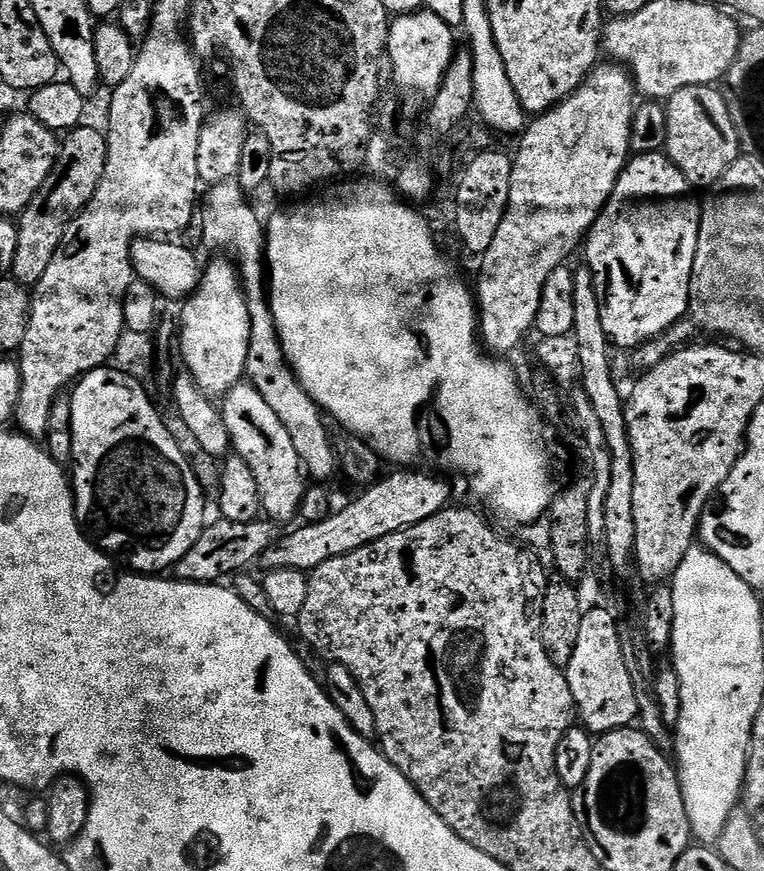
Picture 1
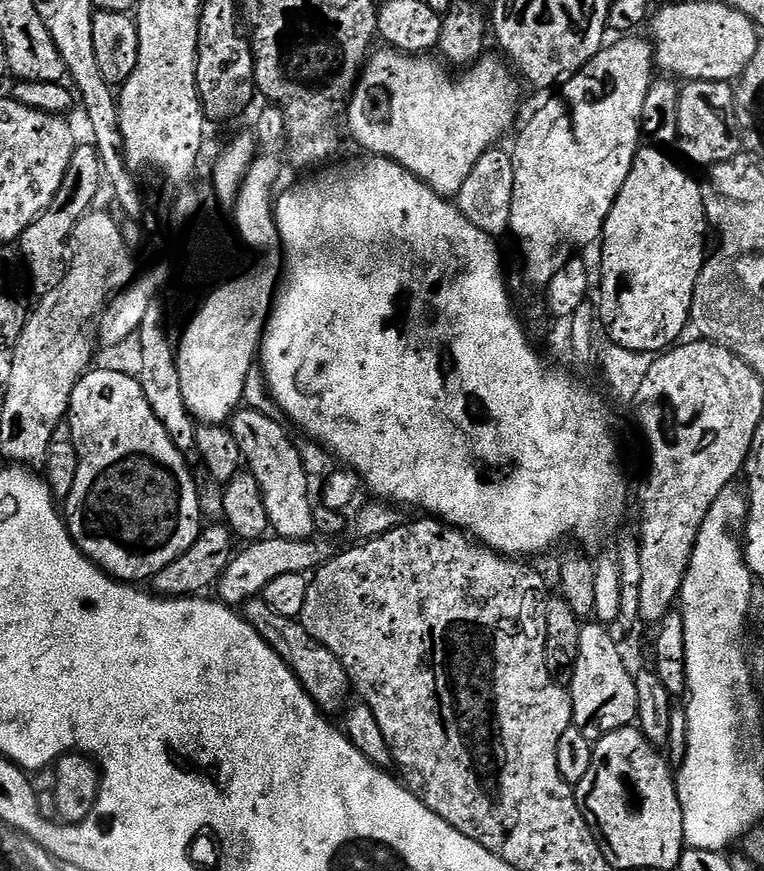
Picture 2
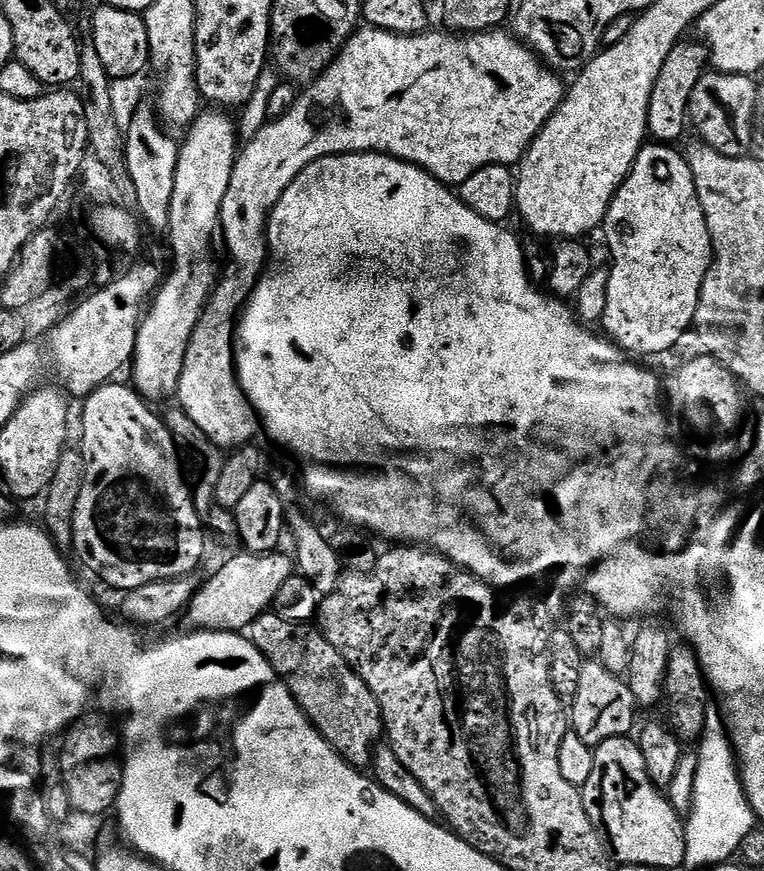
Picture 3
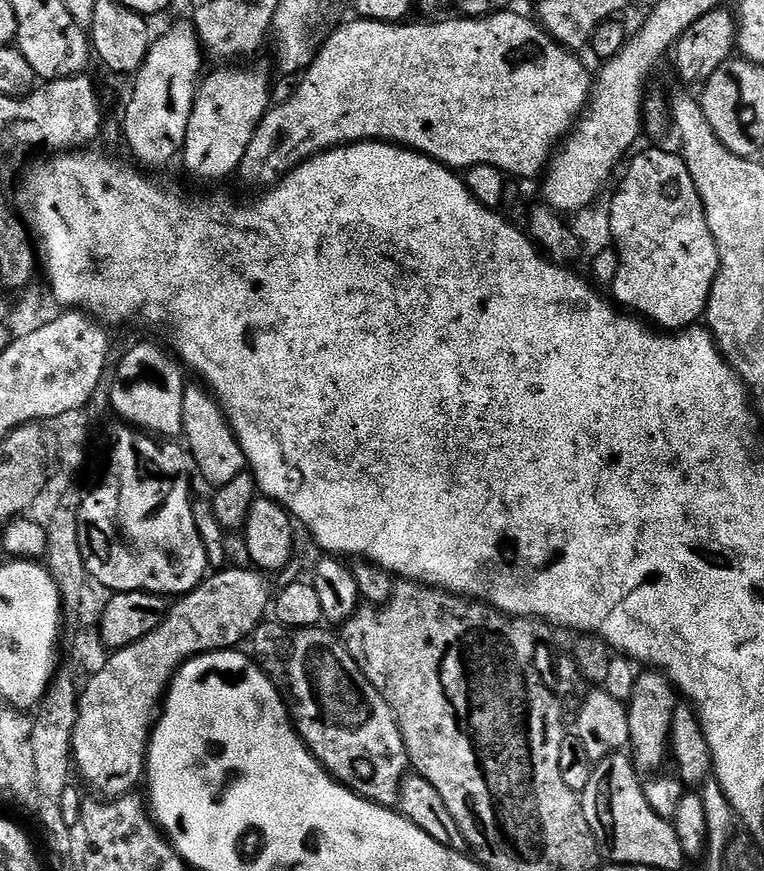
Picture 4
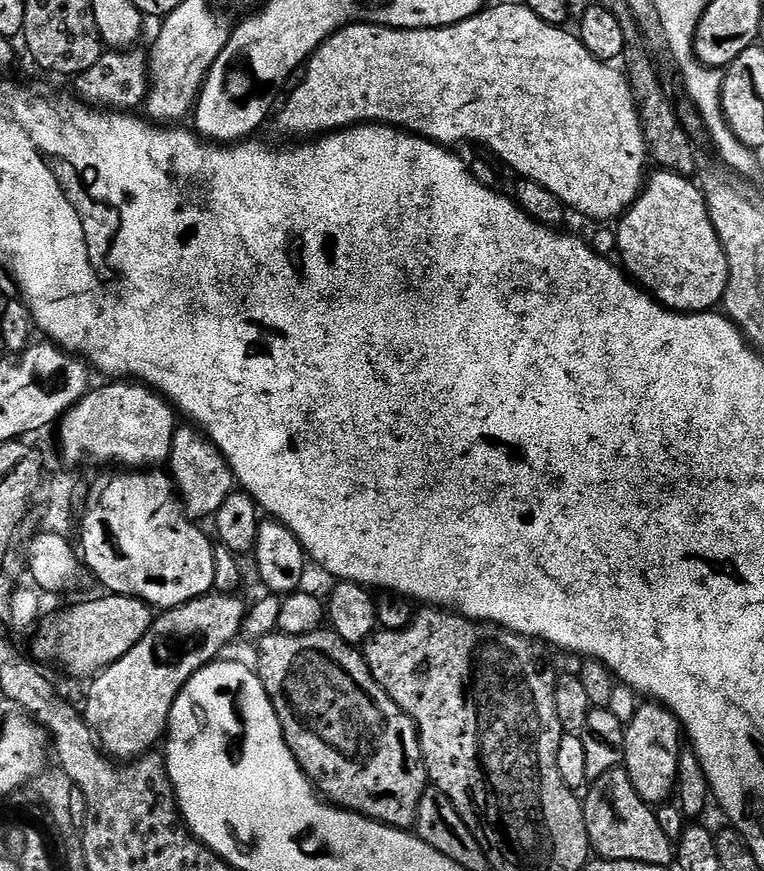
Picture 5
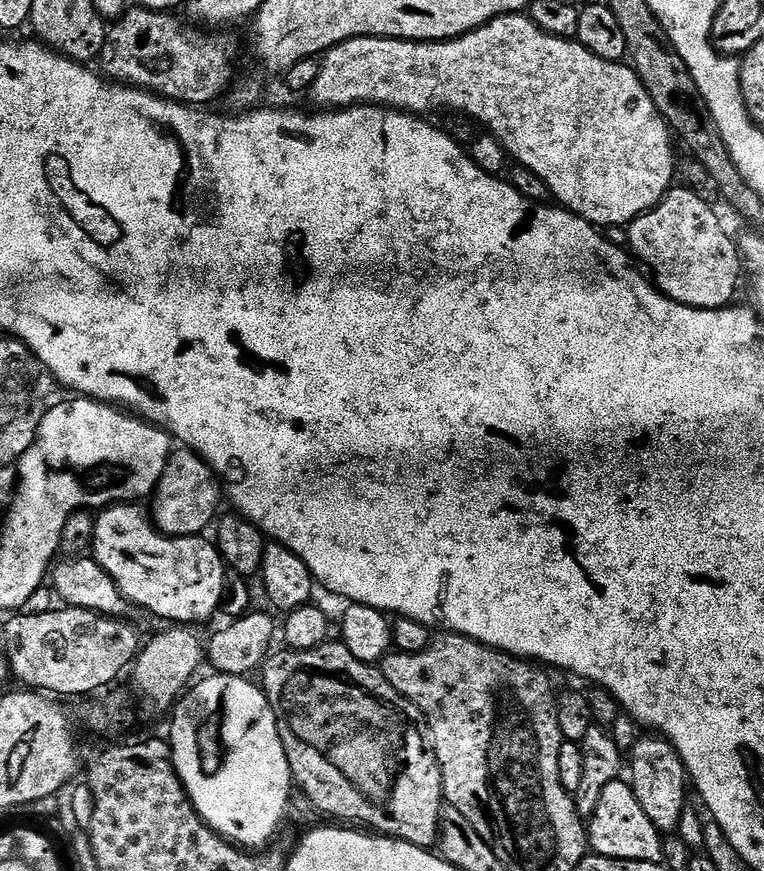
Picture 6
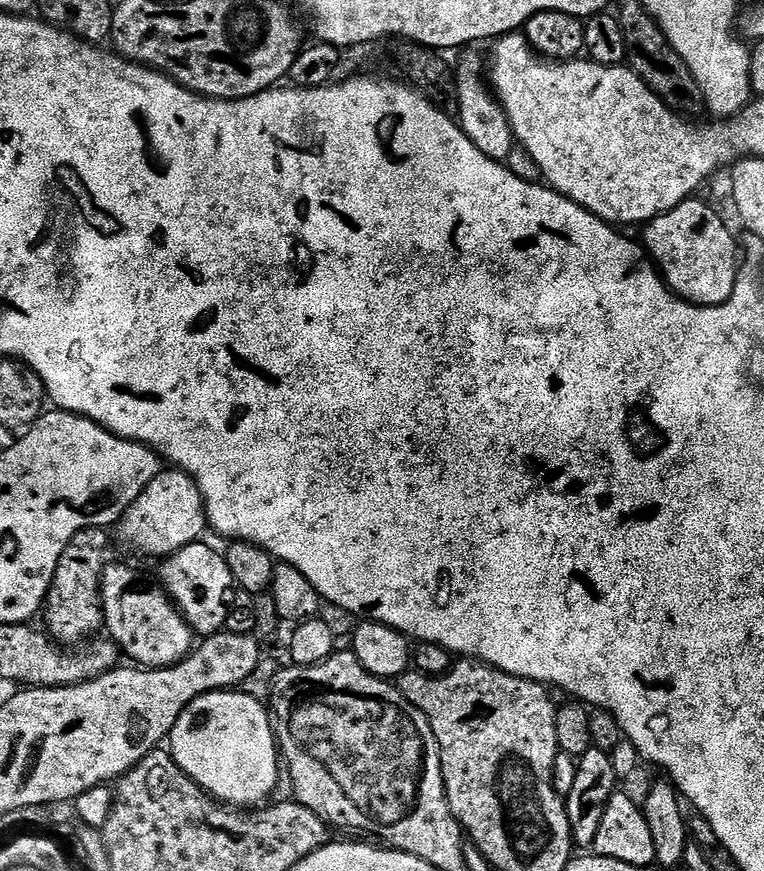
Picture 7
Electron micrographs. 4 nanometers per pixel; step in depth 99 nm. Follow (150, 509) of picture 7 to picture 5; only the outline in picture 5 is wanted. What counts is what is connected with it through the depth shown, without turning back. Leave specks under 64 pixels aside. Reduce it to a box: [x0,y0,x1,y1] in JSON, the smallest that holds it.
[166,427,234,521]

